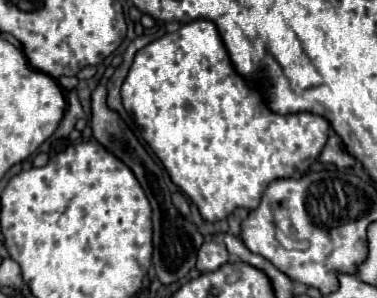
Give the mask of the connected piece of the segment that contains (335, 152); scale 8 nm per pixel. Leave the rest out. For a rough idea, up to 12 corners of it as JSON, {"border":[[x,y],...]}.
{"border":[[331,130],[319,162],[351,168],[357,160]]}

